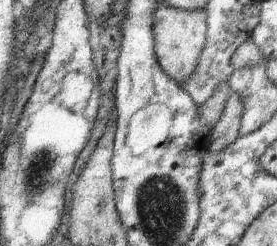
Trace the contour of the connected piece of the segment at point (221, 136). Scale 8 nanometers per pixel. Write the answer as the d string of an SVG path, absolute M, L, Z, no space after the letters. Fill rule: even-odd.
M231 92L224 109L223 117L211 133L210 152L219 153L228 149L241 137L240 129L244 114L244 97L237 92Z

